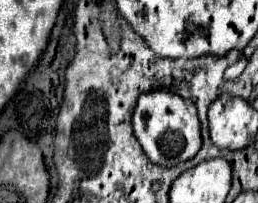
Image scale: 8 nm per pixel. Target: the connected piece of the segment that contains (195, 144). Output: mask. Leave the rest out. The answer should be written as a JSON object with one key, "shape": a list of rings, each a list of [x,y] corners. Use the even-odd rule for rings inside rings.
{"shape":[[[163,90],[163,92],[141,94],[133,110],[133,128],[135,128],[135,138],[143,146],[143,152],[147,154],[147,158],[161,168],[187,162],[201,148],[197,108],[193,106],[193,102],[181,98],[175,92]]]}

